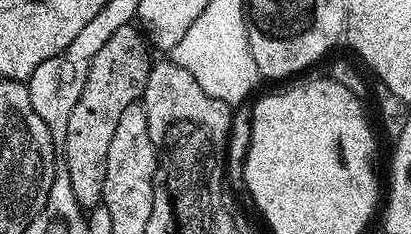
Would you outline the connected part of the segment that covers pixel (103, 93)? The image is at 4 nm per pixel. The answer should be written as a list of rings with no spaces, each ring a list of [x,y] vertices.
[[[129,24],[125,27],[117,27],[117,31],[113,31],[112,37],[105,42],[105,47],[101,47],[101,51],[97,51],[97,55],[93,55],[91,66],[89,67],[89,75],[85,79],[85,91],[81,91],[81,99],[77,99],[77,107],[73,107],[73,111],[69,115],[69,131],[65,131],[65,147],[61,150],[62,160],[63,157],[67,160],[67,162],[65,162],[65,168],[69,175],[70,193],[73,195],[73,199],[77,204],[79,204],[79,208],[84,211],[96,209],[96,207],[102,202],[103,192],[105,191],[105,179],[107,178],[107,164],[109,163],[109,142],[113,140],[113,131],[116,129],[117,123],[121,119],[121,114],[125,112],[125,107],[136,104],[136,102],[142,98],[143,92],[145,91],[145,83],[149,79],[149,71],[153,64],[153,56],[151,57],[150,52],[152,53],[152,50],[149,48],[144,34],[140,32],[134,24]]]

